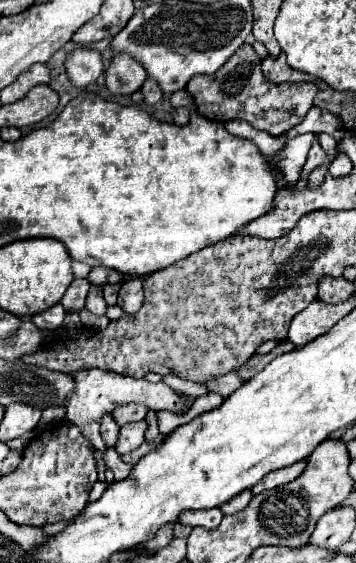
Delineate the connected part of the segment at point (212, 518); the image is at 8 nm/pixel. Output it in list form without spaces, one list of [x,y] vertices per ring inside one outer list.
[[[212,508],[212,510],[200,510],[200,512],[184,512],[184,520],[180,520],[180,524],[216,528],[222,522],[222,518],[224,518],[222,510],[220,508]]]

